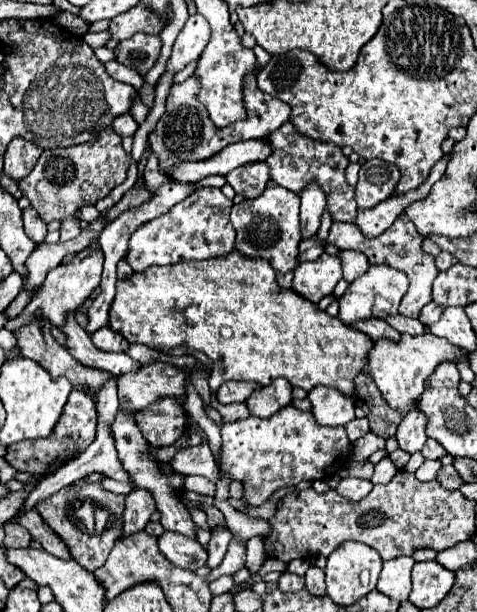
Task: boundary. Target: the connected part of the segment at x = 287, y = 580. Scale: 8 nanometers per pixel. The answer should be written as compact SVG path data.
M284 572L280 582L278 582L278 588L282 592L298 592L304 588L304 576L298 576L298 574L290 574L290 572Z

